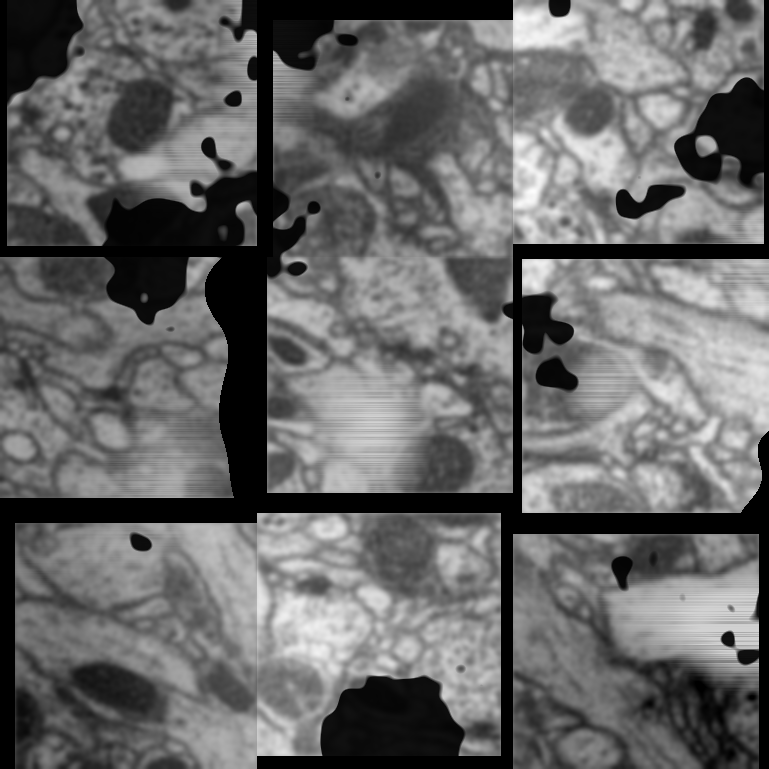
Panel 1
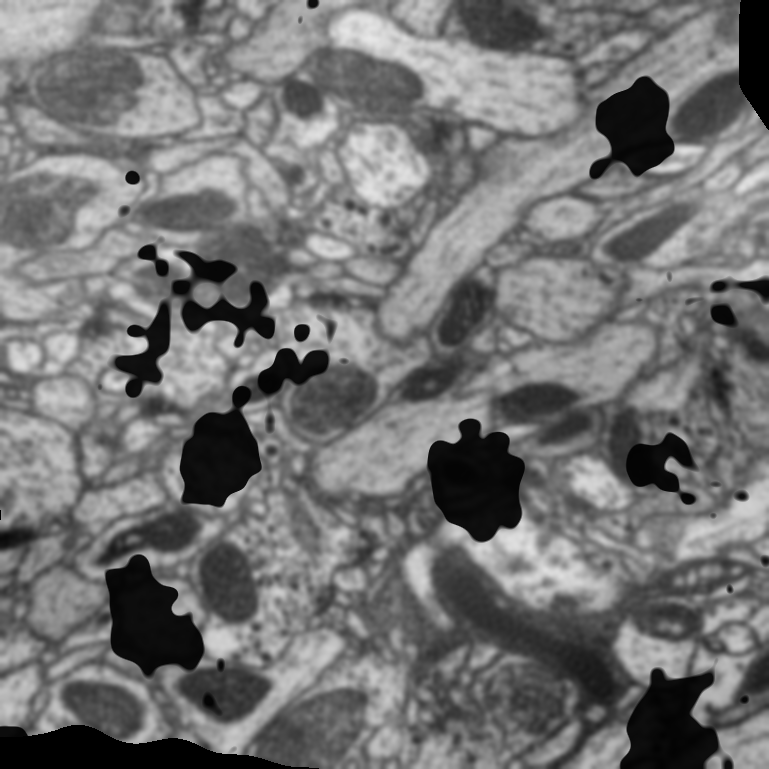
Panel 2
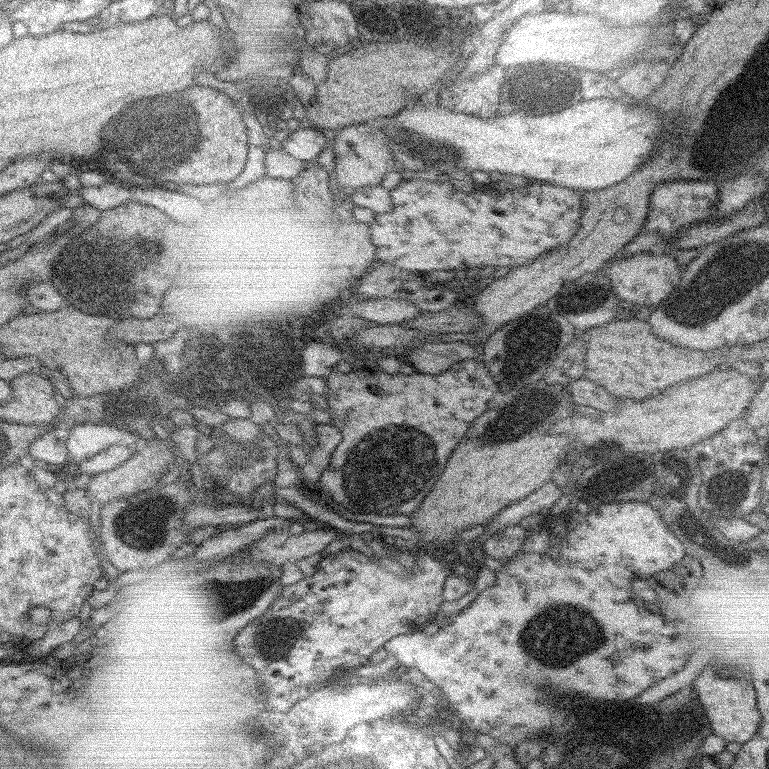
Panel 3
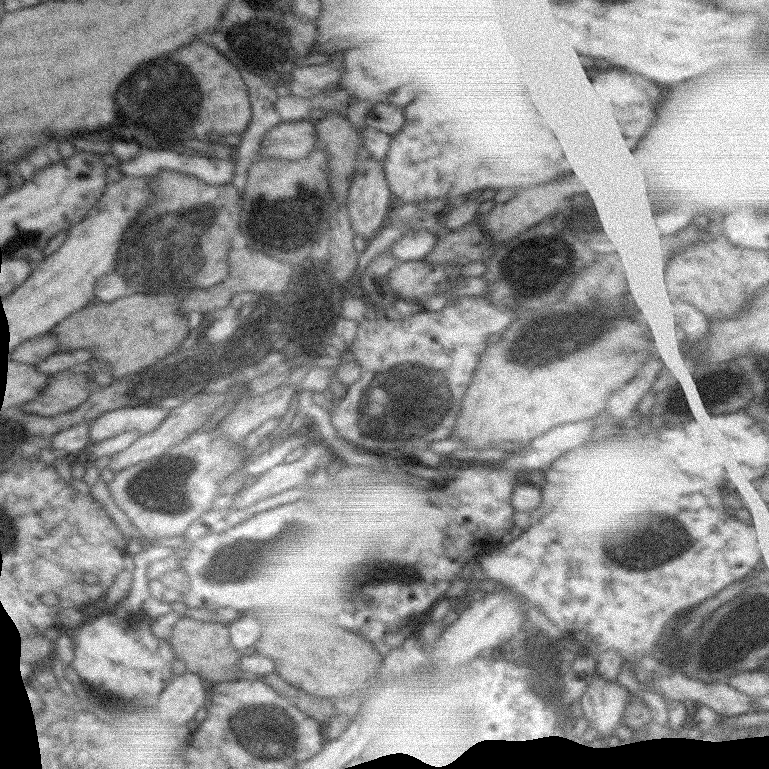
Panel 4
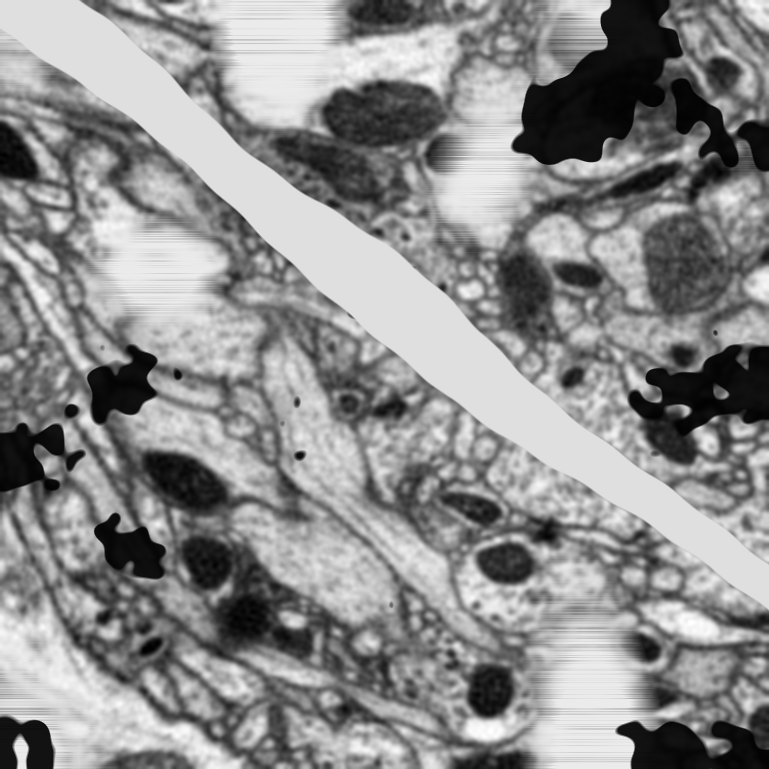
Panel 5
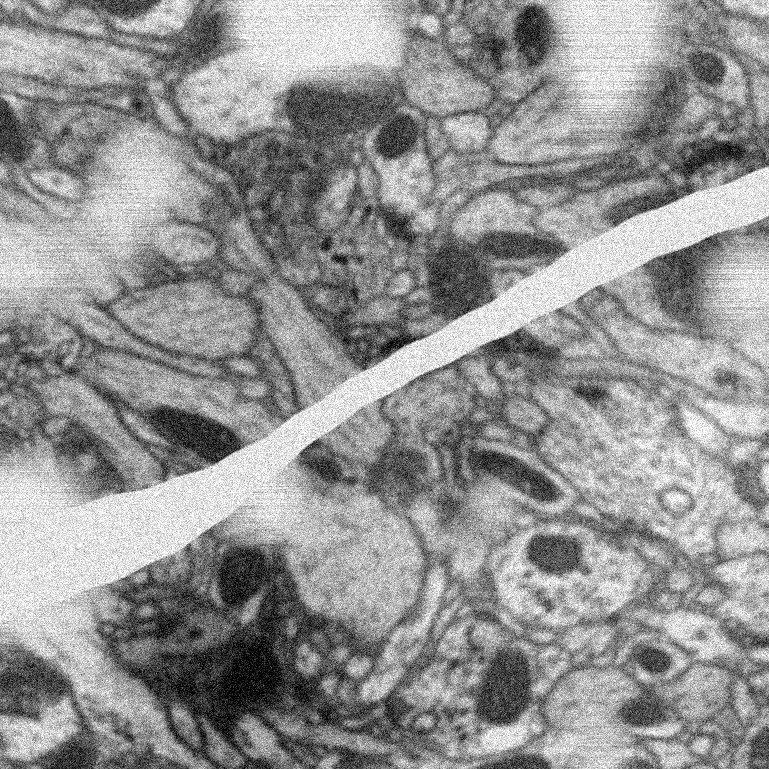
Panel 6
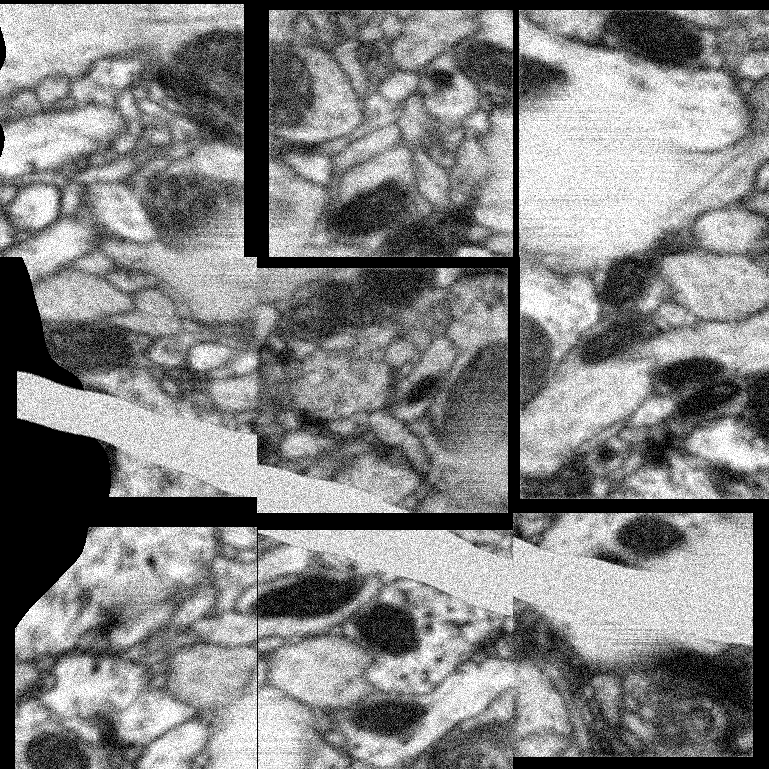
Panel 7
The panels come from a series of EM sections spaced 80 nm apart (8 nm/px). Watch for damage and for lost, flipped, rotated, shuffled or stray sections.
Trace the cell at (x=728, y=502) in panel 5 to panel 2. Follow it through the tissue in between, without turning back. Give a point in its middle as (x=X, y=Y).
(x=69, y=402)

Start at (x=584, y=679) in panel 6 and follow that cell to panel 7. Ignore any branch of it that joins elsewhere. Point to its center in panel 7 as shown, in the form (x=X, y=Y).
(x=327, y=669)

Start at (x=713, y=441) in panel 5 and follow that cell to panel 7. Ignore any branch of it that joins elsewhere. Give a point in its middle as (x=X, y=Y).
(x=209, y=356)

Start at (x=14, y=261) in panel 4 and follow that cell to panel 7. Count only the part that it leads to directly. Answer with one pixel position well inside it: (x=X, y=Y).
(x=37, y=207)

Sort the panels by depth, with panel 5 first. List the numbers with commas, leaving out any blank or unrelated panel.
5, 6, 1, 2, 7, 3, 4

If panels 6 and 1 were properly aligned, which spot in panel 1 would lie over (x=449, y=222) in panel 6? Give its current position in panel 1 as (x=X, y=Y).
(x=661, y=218)

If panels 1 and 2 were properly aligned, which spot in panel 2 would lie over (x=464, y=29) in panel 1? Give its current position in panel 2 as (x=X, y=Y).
(x=421, y=482)

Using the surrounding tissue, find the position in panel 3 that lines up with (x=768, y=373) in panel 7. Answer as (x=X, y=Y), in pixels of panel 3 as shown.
(x=670, y=456)

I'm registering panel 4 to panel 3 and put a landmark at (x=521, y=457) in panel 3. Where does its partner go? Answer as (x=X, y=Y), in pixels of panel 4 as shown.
(x=559, y=384)

